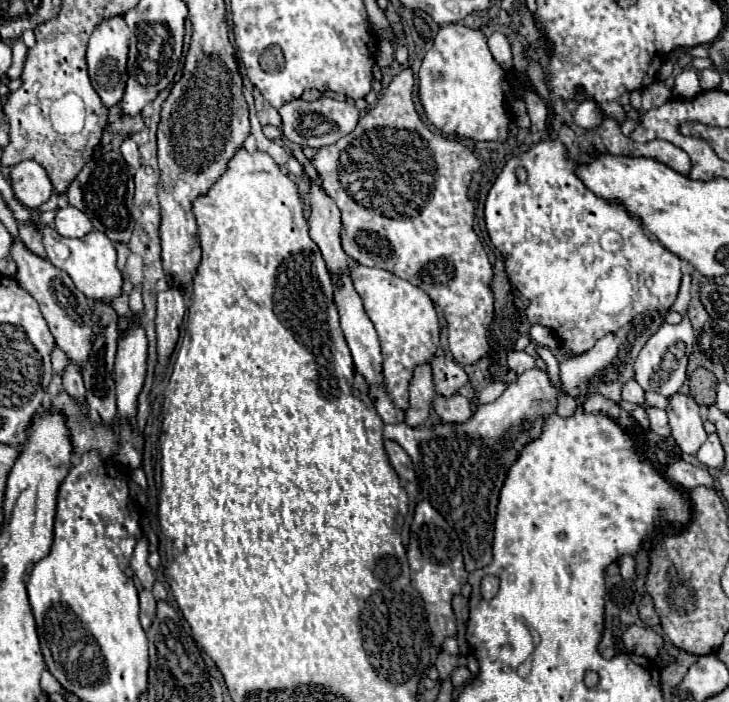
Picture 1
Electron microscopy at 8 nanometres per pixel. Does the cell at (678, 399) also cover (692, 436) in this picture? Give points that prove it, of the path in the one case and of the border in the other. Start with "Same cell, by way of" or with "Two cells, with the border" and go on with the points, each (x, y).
Same cell, by way of (693, 431)

